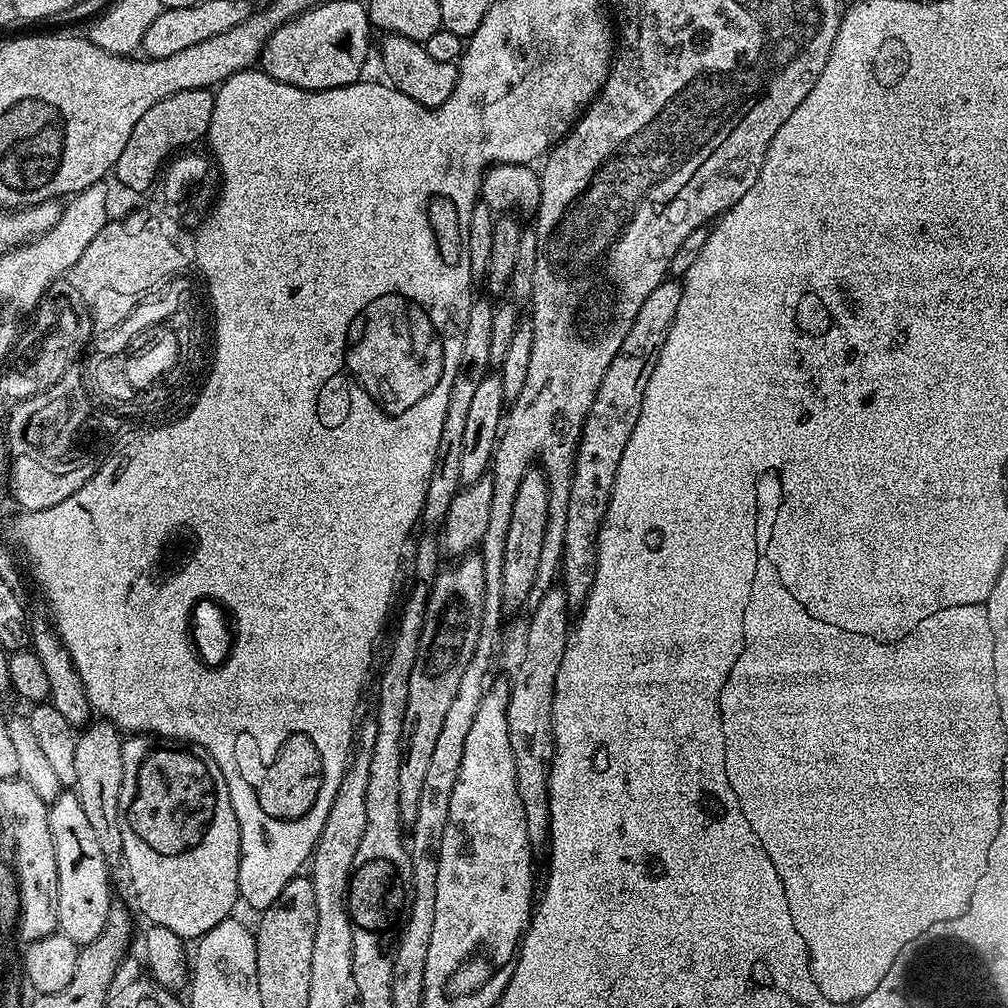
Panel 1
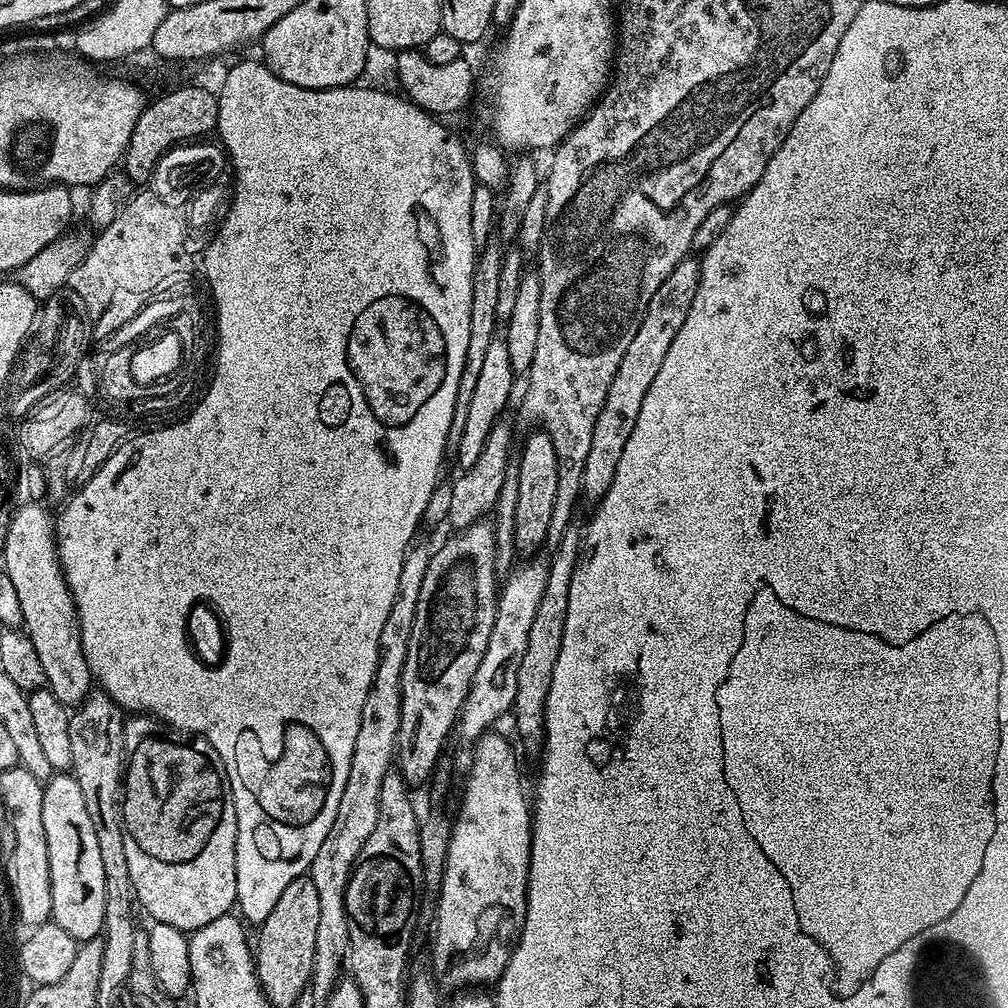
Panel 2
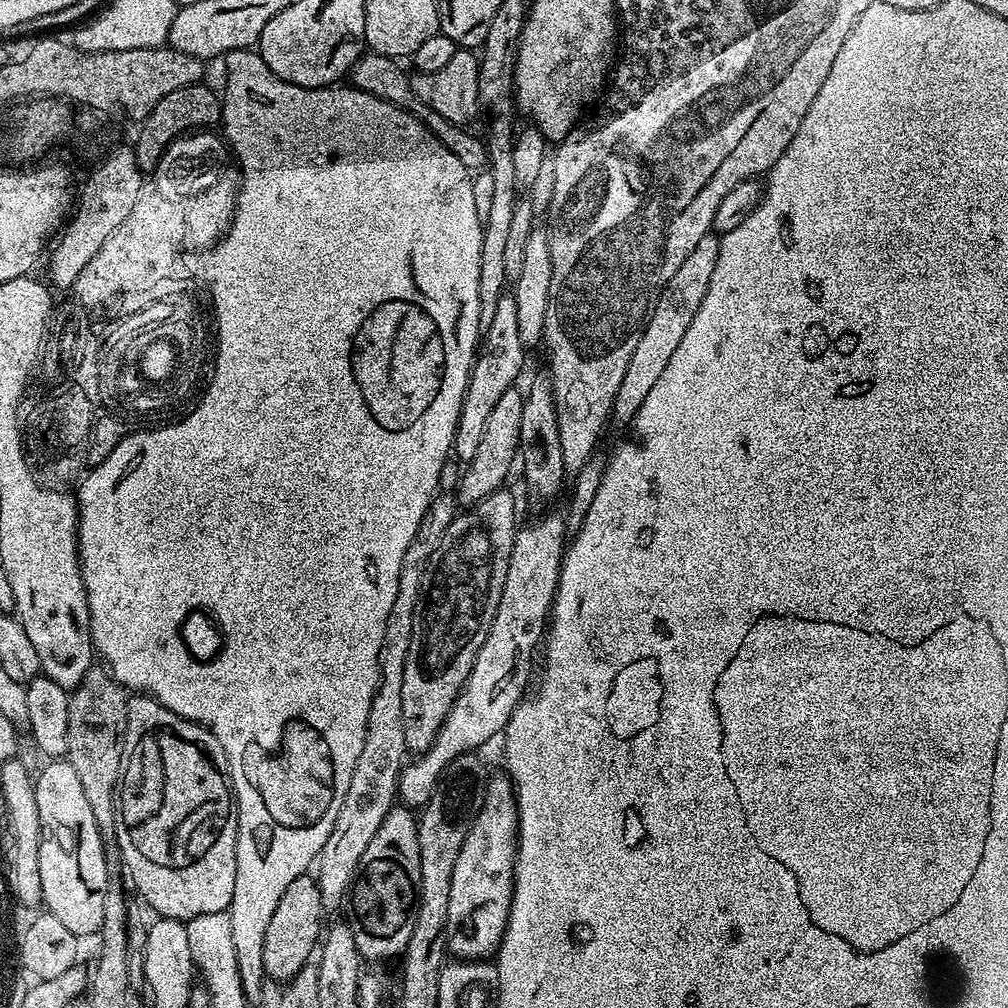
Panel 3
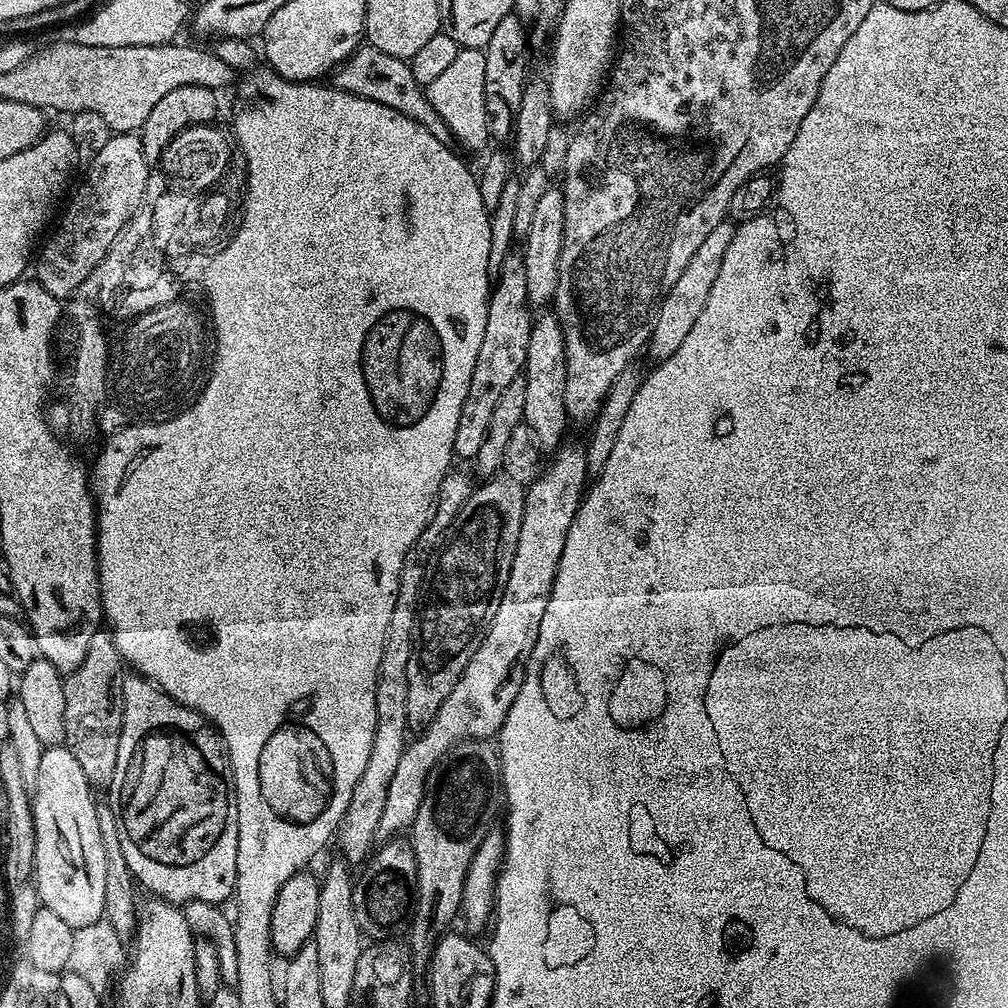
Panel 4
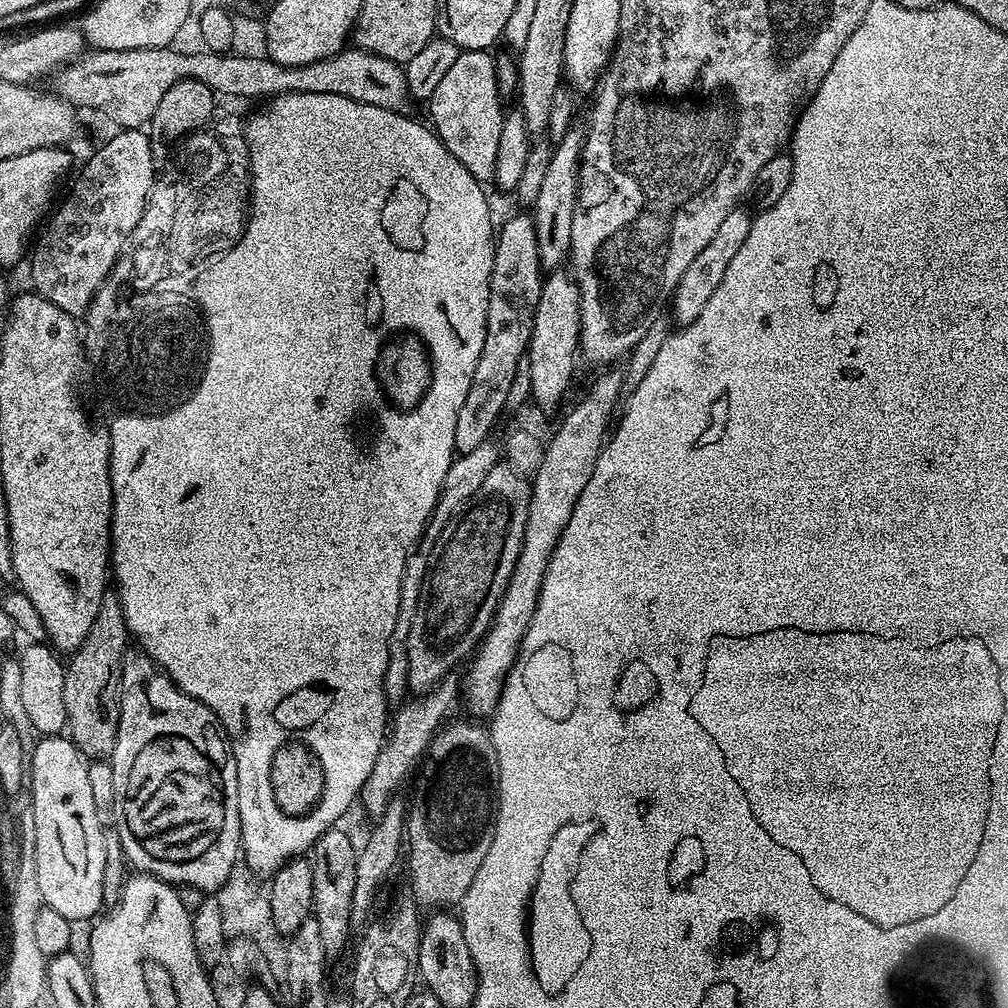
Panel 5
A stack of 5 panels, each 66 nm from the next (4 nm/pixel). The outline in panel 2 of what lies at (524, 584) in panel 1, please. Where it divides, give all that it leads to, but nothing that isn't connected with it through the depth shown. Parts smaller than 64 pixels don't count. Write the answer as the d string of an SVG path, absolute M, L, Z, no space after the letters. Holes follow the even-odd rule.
M532 430L524 440L524 449L520 452L520 472L516 477L516 501L512 511L511 543L516 543L516 548L524 554L536 554L540 546L544 546L550 530L550 518L554 518L554 502L558 502L558 454L554 450L554 442L550 434L543 430Z

